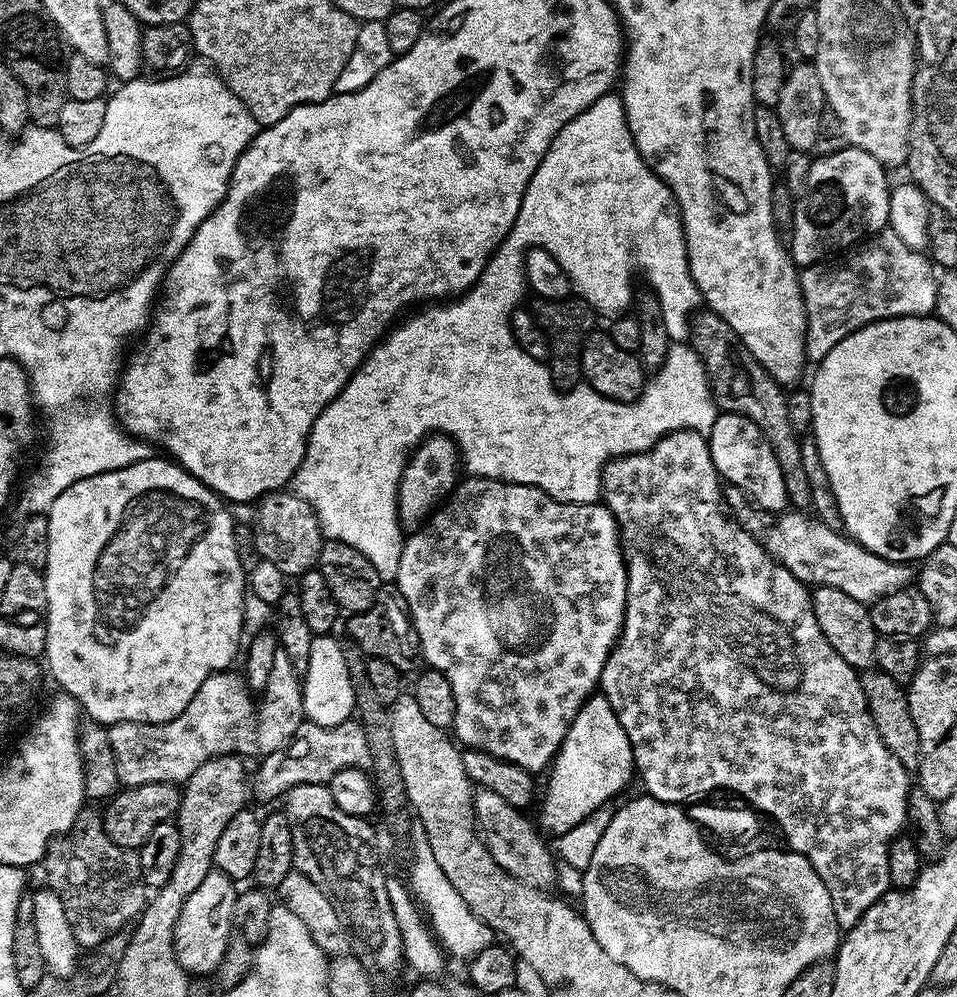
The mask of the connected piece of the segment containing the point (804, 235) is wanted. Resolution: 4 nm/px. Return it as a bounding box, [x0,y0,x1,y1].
[790,146,890,266]

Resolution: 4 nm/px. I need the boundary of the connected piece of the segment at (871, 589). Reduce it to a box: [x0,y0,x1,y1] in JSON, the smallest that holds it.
[763,510,914,606]

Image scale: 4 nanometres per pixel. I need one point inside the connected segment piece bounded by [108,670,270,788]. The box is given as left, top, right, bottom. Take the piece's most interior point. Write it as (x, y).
(218, 722)

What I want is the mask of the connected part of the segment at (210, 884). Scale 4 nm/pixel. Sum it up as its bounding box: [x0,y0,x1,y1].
[174,870,238,978]

